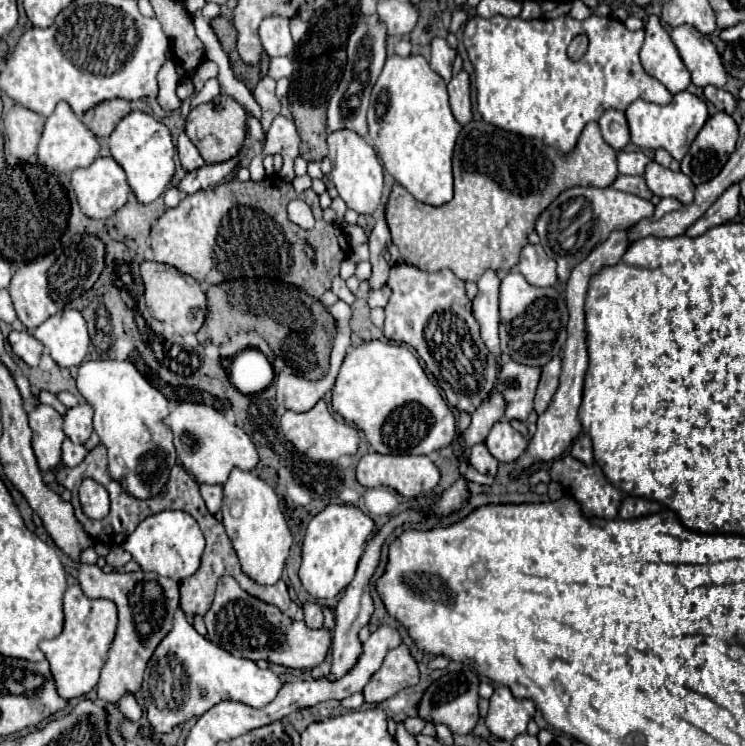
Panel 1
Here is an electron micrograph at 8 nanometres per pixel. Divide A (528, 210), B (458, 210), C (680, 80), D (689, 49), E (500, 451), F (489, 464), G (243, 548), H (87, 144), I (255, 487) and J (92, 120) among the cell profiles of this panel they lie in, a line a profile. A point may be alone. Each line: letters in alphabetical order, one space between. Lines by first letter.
A B
C
D
E
F
G I
H
J

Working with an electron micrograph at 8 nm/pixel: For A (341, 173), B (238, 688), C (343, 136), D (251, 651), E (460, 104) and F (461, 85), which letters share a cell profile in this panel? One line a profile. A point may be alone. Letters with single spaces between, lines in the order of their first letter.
A C
B
D
E F

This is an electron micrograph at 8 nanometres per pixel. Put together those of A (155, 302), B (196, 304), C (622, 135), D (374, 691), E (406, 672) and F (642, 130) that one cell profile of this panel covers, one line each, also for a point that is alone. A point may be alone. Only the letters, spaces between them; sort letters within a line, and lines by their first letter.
A B
C
D E
F

